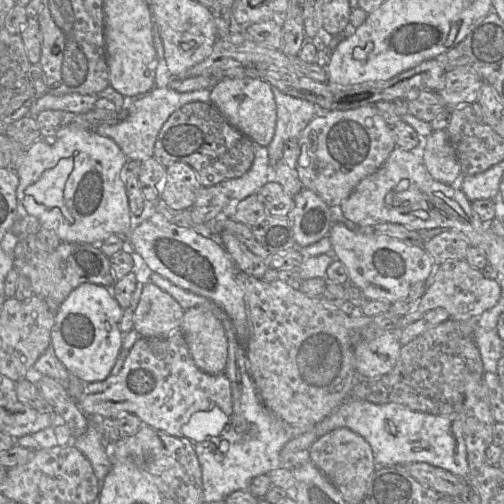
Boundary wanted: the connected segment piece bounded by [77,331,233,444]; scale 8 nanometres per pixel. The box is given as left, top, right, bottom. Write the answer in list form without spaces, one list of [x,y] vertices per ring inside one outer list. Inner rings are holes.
[[[175,331],[166,337],[141,337],[129,350],[123,367],[111,386],[101,393],[84,394],[77,402],[80,409],[91,418],[116,418],[122,414],[134,414],[143,423],[169,435],[186,439],[191,444],[221,434],[233,409],[228,377],[225,373],[212,375],[200,369],[194,362],[181,331]]]

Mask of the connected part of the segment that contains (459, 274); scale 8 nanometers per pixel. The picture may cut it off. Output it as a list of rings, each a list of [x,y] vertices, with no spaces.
[[[449,259],[439,266],[434,282],[427,286],[418,305],[399,318],[397,328],[403,329],[435,308],[446,309],[450,318],[457,321],[478,318],[483,312],[495,306],[500,297],[501,286],[497,279],[486,278],[481,270],[472,267],[466,259]]]

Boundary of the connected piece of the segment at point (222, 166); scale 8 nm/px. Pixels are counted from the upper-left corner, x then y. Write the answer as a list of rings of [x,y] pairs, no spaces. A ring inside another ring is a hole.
[[[190,102],[176,110],[157,136],[153,157],[164,167],[175,162],[191,166],[203,187],[244,175],[254,161],[254,143],[233,127],[211,102]]]

